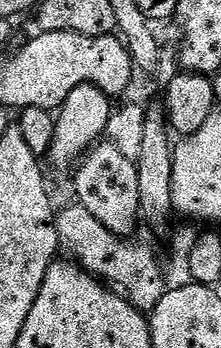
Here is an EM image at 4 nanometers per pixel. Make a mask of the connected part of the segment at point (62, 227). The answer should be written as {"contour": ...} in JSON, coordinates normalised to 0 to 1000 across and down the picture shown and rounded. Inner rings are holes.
{"contour":[[[321,583],[253,612],[253,658],[271,667],[285,724],[348,761],[448,796],[457,807],[570,839],[584,865],[638,894],[683,894],[751,839],[742,779],[710,733],[661,704],[597,704],[602,695],[516,675],[389,595]],[[308,724],[308,727],[303,727]]]}

